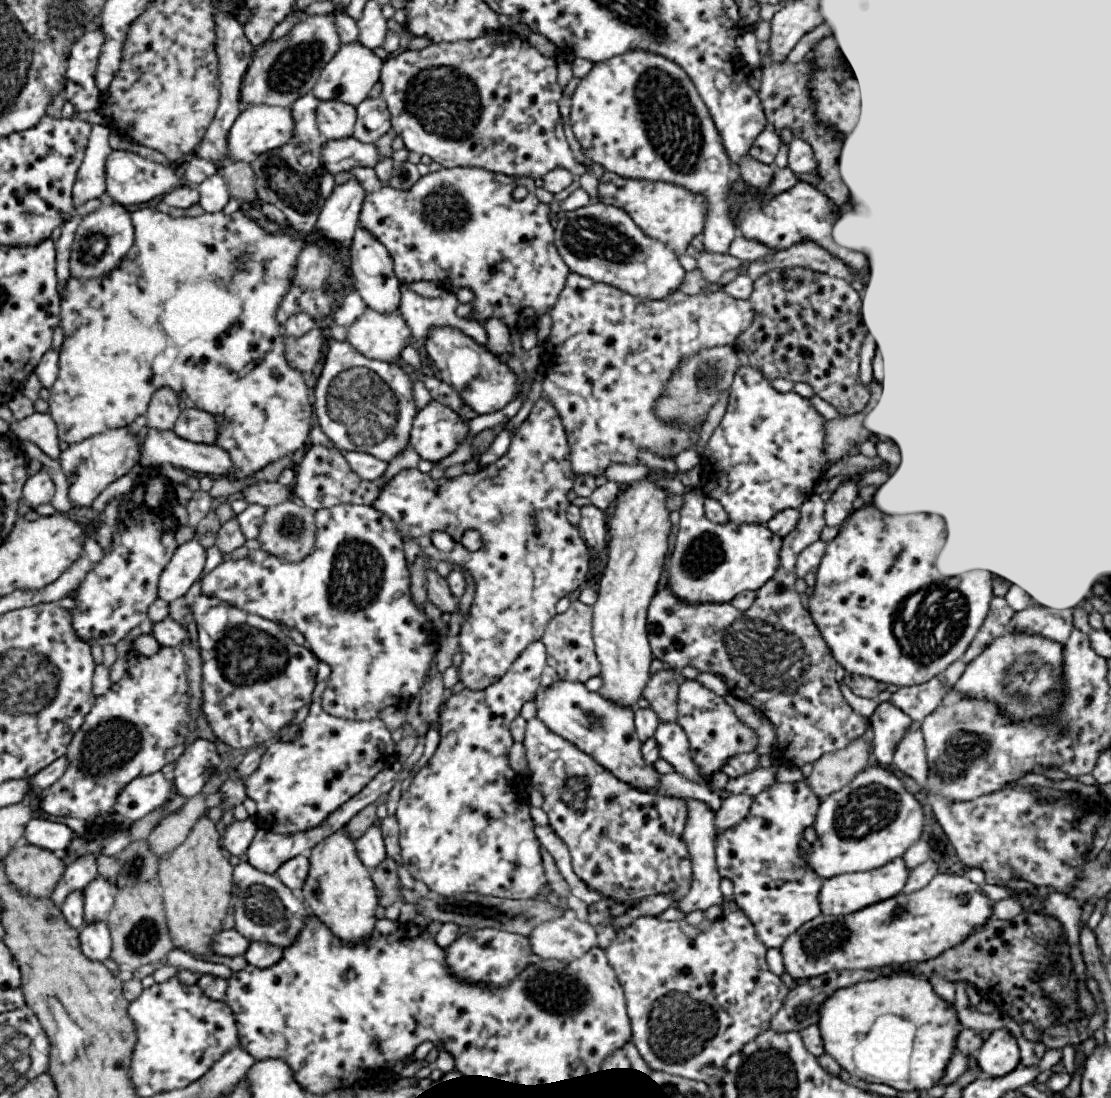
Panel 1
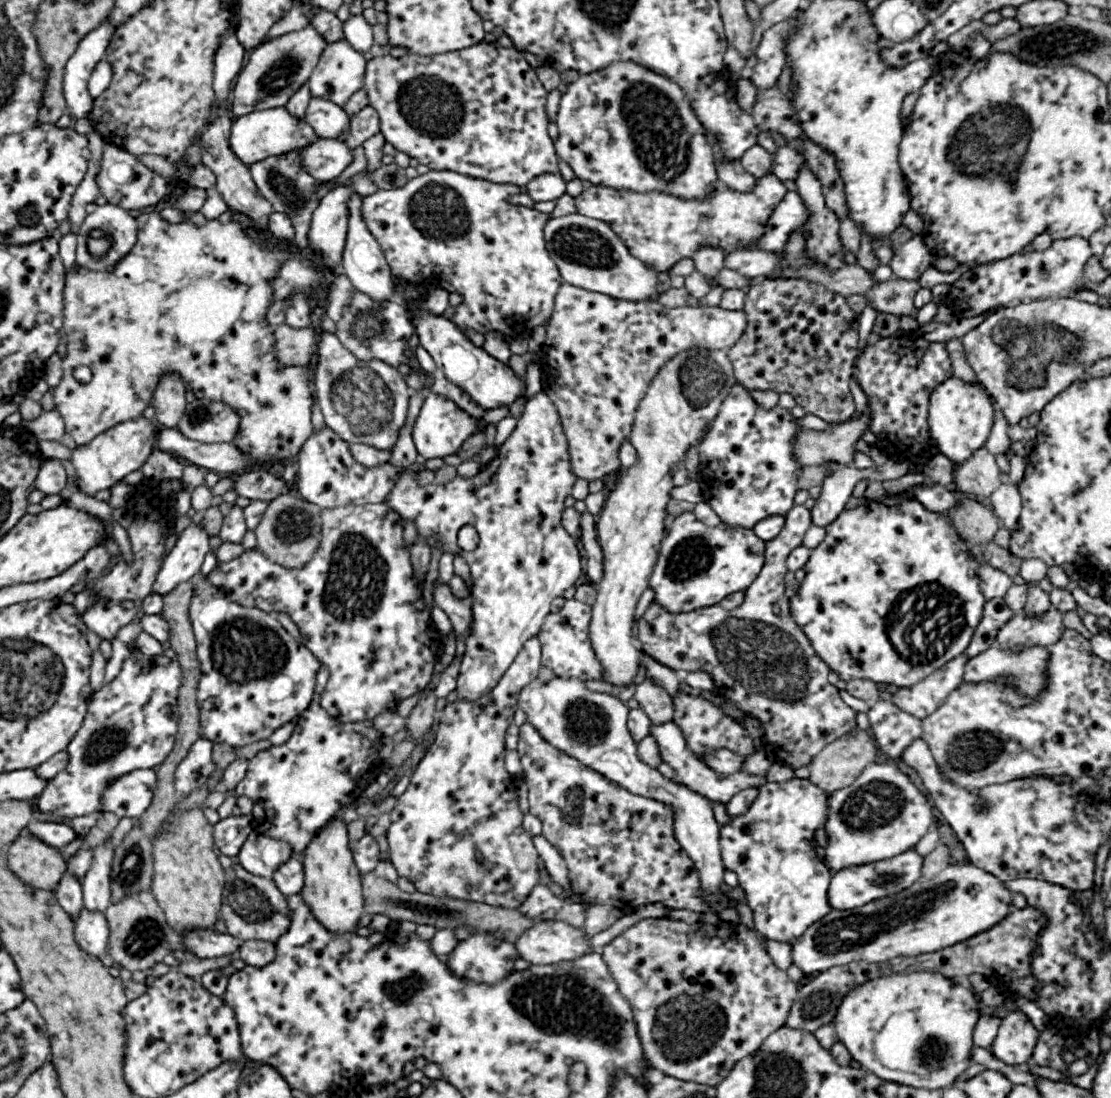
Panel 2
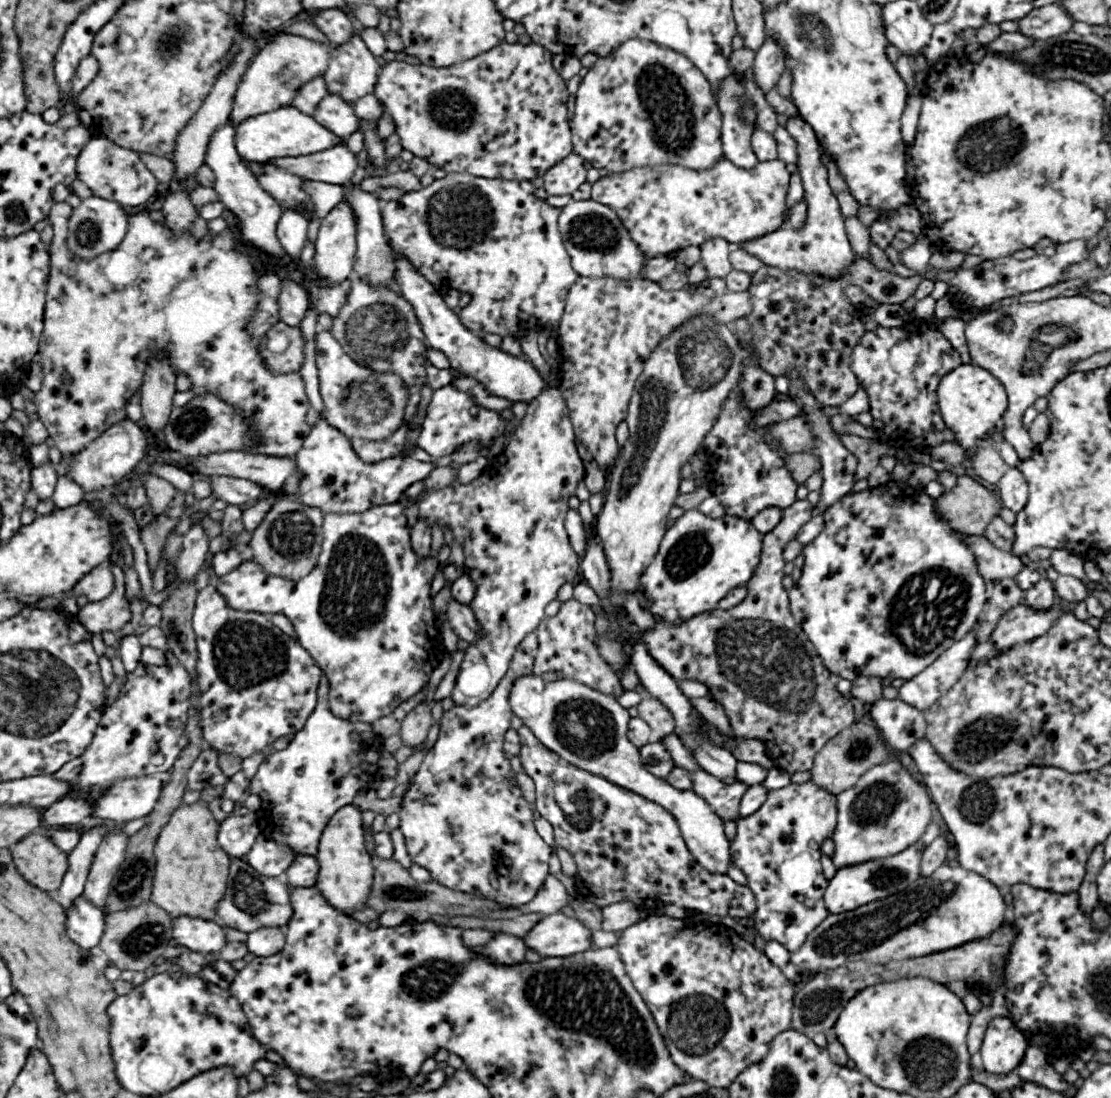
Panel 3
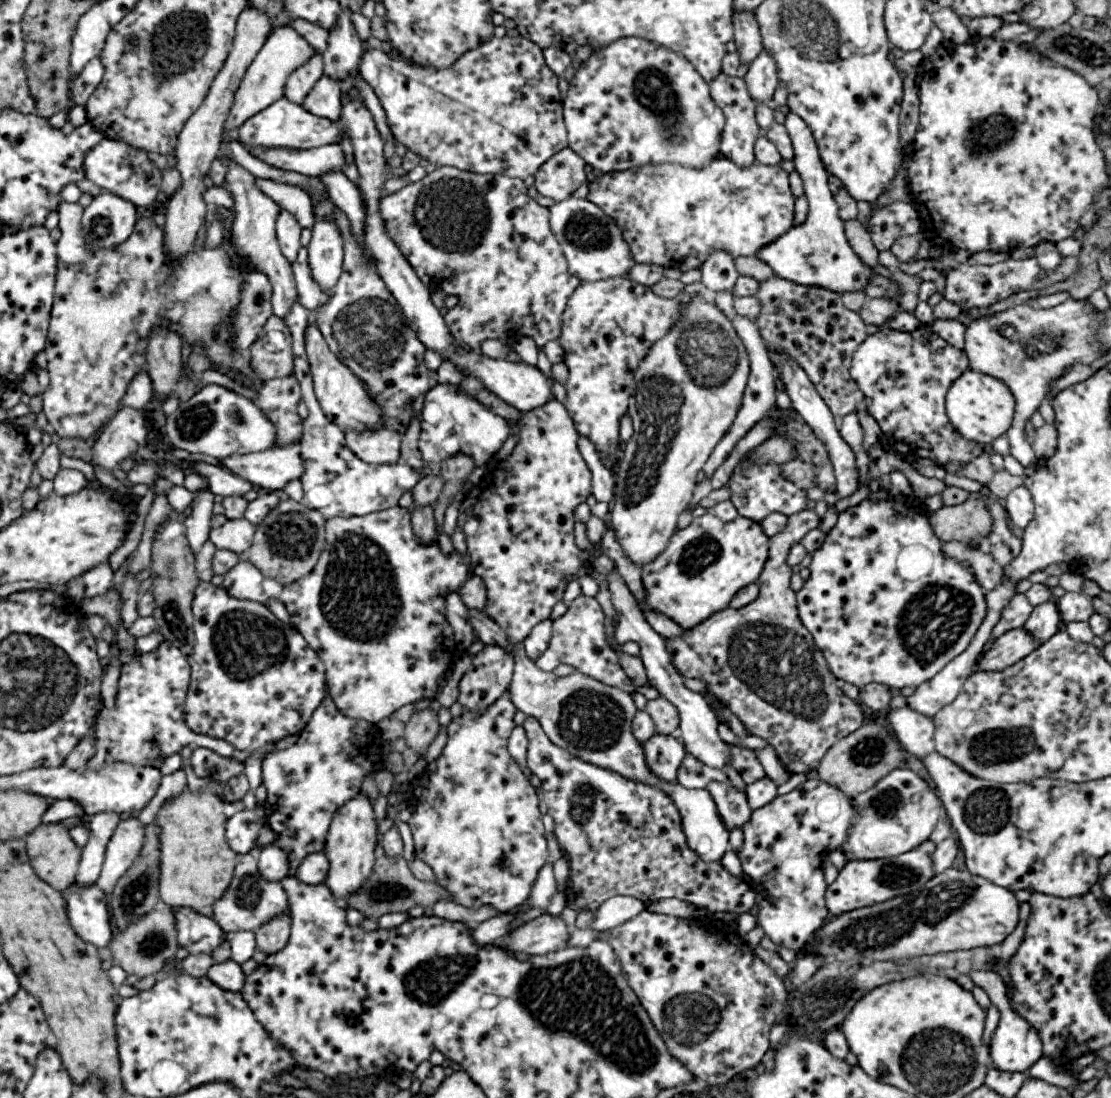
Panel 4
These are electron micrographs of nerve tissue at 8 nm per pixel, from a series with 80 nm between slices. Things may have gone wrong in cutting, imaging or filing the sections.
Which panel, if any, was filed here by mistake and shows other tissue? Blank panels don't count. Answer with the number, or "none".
none

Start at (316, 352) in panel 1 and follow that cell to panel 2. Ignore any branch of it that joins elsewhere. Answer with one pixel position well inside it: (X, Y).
(292, 346)

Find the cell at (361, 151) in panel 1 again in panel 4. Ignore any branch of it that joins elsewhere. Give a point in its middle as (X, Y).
(318, 162)

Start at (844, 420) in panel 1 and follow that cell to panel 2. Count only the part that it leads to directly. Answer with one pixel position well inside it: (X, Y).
(811, 449)

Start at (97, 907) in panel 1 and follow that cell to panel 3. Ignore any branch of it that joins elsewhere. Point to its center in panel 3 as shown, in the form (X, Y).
(112, 854)

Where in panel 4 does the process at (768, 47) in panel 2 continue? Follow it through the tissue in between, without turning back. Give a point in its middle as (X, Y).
(761, 78)

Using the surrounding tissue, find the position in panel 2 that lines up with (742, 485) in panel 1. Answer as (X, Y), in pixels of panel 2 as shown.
(732, 491)

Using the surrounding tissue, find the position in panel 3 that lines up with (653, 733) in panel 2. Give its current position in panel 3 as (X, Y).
(655, 740)

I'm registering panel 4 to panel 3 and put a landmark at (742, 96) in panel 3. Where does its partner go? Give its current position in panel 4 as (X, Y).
(742, 99)

